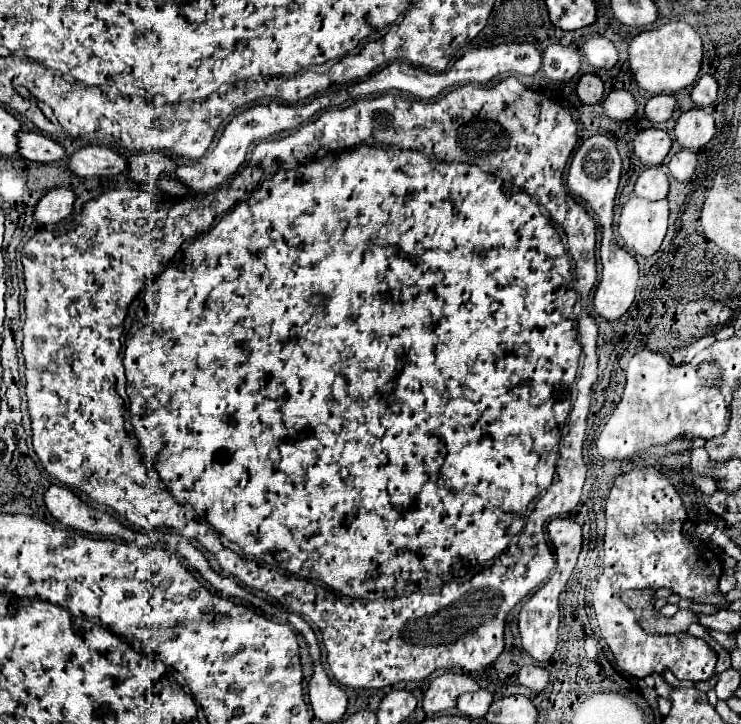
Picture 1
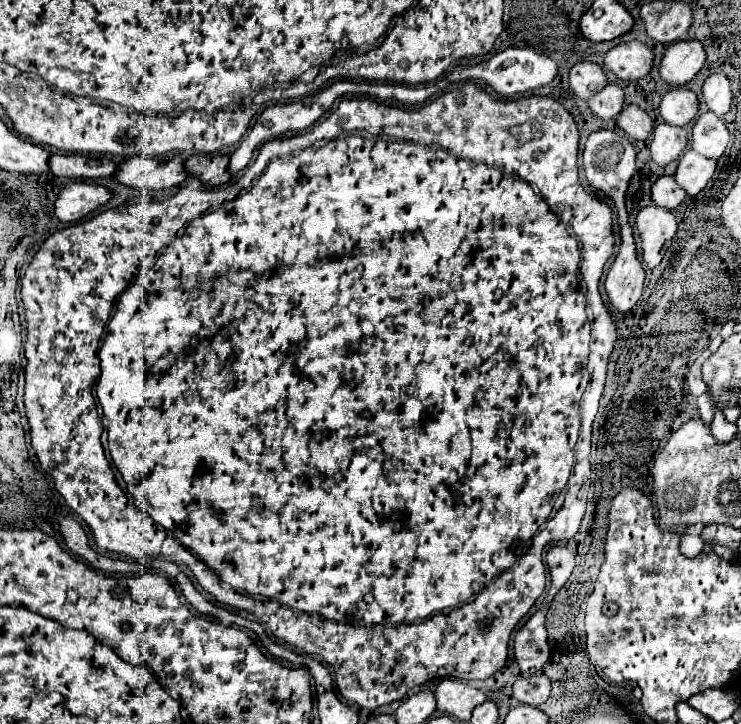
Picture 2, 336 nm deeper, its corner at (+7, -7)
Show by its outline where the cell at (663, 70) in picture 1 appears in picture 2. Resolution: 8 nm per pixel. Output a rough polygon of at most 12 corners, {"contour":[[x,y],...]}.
{"contour":[[681,40],[665,50],[661,78],[683,86],[703,68],[699,40]]}

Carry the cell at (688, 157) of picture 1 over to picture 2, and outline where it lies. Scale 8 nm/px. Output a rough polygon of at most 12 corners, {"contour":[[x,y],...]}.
{"contour":[[687,150],[675,180],[689,196],[707,186],[715,160]]}

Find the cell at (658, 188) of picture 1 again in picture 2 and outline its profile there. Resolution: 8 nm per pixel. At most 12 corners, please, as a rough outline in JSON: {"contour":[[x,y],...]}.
{"contour":[[661,176],[651,188],[651,202],[667,210],[687,196],[673,176]]}

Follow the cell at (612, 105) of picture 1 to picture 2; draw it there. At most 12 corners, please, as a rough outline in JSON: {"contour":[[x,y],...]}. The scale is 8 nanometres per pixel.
{"contour":[[625,106],[617,126],[633,140],[649,140],[653,120],[639,106]]}

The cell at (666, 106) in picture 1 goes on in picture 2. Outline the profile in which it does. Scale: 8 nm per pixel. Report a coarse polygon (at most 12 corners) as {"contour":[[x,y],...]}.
{"contour":[[669,90],[659,106],[667,124],[687,126],[699,110],[693,90]]}

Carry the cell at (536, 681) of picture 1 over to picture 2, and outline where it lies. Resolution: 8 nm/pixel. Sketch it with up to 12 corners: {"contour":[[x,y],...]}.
{"contour":[[543,674],[521,676],[513,696],[539,706],[549,698],[551,680]]}

